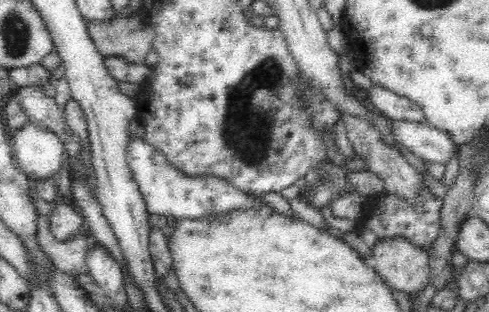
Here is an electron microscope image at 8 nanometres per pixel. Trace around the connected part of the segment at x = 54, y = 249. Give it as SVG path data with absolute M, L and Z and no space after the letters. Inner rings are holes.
M38 215L36 222L38 244L56 269L73 277L86 273L85 255L92 243L89 235L84 230L79 230L70 239L59 242L50 230L49 217Z

